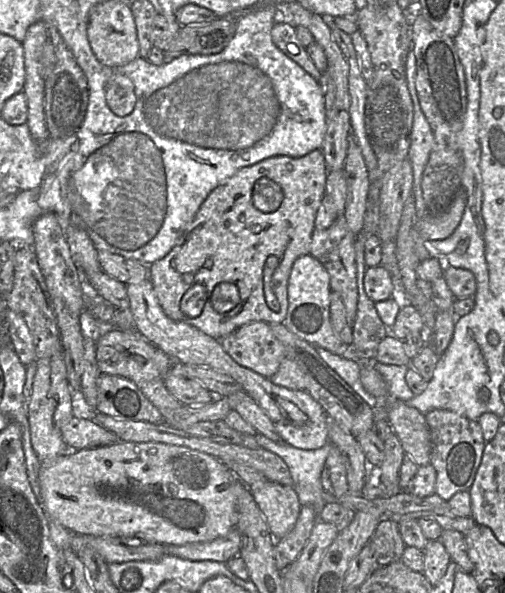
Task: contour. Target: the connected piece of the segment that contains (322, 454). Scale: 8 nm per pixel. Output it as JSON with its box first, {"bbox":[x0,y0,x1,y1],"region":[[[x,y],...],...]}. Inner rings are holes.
{"bbox":[255,434,332,511],"region":[[[256,434],[255,439],[260,447],[273,452],[286,463],[302,506],[309,505],[320,511],[326,505],[322,501],[324,490],[320,477],[332,445],[328,443],[315,450],[303,450],[275,442],[262,434]]]}

